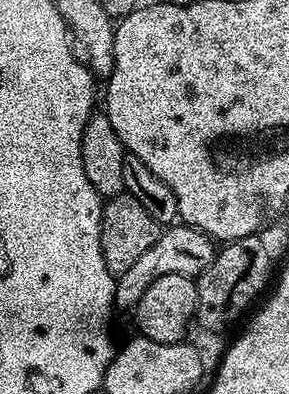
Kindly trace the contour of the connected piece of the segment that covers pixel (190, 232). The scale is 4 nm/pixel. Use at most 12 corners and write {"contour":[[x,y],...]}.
{"contour":[[172,225],[116,279],[115,306],[135,308],[170,273],[199,275],[214,240]]}

